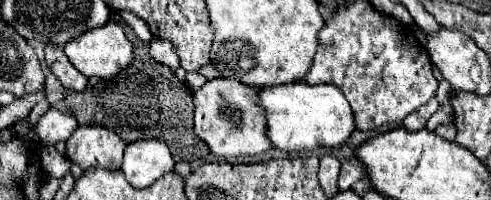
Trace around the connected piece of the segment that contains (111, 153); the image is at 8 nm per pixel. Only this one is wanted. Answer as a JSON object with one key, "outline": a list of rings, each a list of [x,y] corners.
{"outline":[[[79,126],[67,140],[67,156],[83,170],[105,168],[119,170],[125,142],[107,128]]]}

